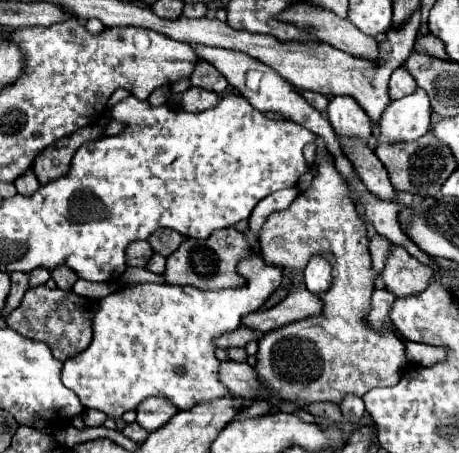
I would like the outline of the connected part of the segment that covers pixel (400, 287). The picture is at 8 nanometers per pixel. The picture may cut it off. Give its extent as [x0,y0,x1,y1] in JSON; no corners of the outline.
[382,245,434,297]

